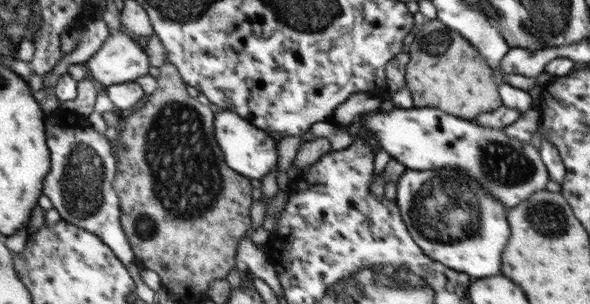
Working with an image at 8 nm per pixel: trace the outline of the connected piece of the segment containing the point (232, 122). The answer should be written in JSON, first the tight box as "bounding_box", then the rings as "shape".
{"bounding_box":[214,110,278,179],"shape":[[[222,110],[215,114],[214,119],[215,138],[225,163],[237,173],[249,179],[263,179],[263,176],[278,167],[277,143],[265,132],[243,119],[237,113]]]}

